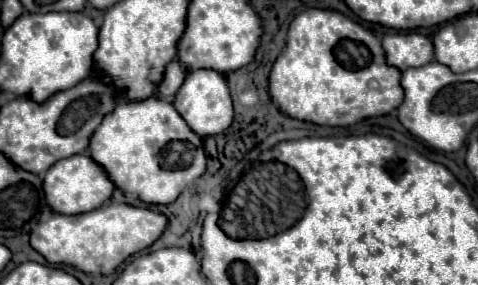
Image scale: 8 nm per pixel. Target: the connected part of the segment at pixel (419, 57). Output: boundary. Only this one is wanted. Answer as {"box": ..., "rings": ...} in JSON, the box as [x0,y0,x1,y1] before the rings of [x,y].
{"box":[383,32,433,72],"rings":[[[397,32],[383,38],[383,50],[387,64],[405,72],[407,68],[419,68],[433,60],[431,38],[419,32]]]}

